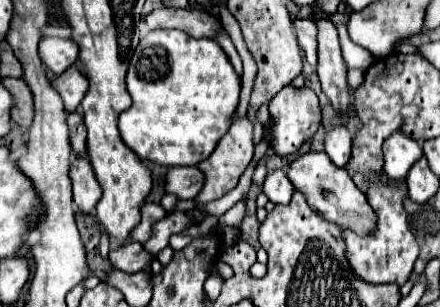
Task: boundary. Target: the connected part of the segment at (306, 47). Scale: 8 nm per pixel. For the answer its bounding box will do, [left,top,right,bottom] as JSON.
[293,19,317,65]

